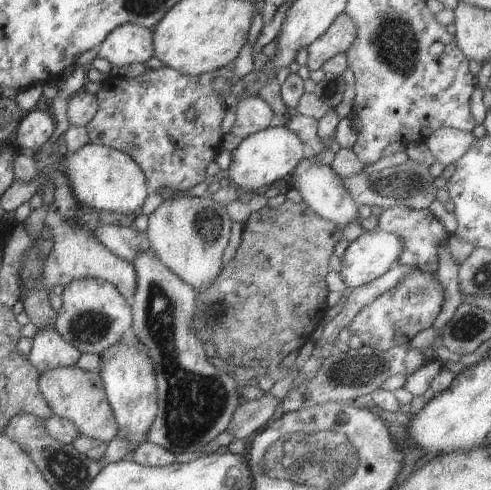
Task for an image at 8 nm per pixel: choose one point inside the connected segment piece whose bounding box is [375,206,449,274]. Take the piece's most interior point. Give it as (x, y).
(420, 233)

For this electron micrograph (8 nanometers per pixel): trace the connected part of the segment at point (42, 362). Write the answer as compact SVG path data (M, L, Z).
M54 328L37 330L32 340L32 348L26 360L37 372L75 366L81 356L71 344L61 339Z

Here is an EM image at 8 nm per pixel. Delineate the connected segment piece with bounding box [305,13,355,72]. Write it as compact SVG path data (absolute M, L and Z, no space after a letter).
M339 14L331 26L314 42L306 47L308 70L315 71L333 56L345 53L355 38L355 24L347 18L347 14Z

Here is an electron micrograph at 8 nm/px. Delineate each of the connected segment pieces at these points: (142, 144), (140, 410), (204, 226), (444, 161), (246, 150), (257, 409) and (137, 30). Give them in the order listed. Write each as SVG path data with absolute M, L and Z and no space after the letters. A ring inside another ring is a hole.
M232 63L204 74L181 74L179 70L162 65L157 70L147 70L141 76L125 78L119 75L109 75L102 80L102 86L94 94L98 110L86 125L89 141L95 145L107 146L127 154L143 172L146 187L149 192L170 188L174 192L185 191L203 182L205 169L216 154L221 150L220 144L224 133L221 127L226 114L223 98L213 90L213 82L220 78L229 84L236 79ZM192 108L195 116L191 120L185 118L185 111Z
M120 338L100 354L97 372L100 375L107 403L117 425L117 438L131 443L131 453L147 441L147 430L157 414L157 398L153 362L141 342Z
M202 195L198 198L189 196L173 197L172 199L163 200L148 217L145 234L150 250L159 262L167 270L171 270L171 273L175 274L179 280L183 280L187 286L191 286L193 290L199 291L209 287L221 271L221 256L230 236L232 221L227 215L225 207L213 202L210 195Z
M437 128L425 141L427 149L435 158L435 162L443 167L455 163L471 147L475 138L472 132L455 128Z
M268 127L243 138L231 154L231 164L227 168L230 185L241 192L255 191L269 186L276 180L292 174L295 166L305 157L303 144L290 128Z
M269 391L265 392L258 400L248 400L239 404L233 410L227 432L232 436L232 441L247 438L251 433L258 433L277 408L277 399Z
M123 24L111 30L99 44L97 55L116 67L145 63L153 57L152 30Z

